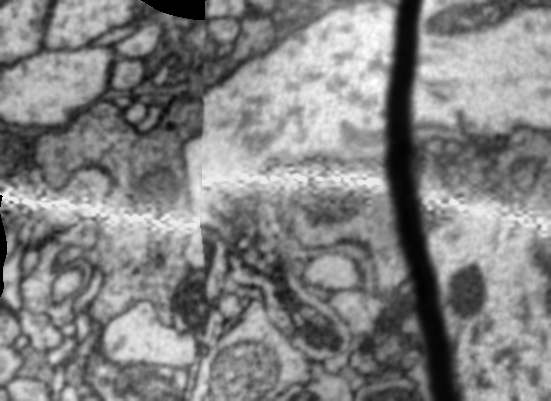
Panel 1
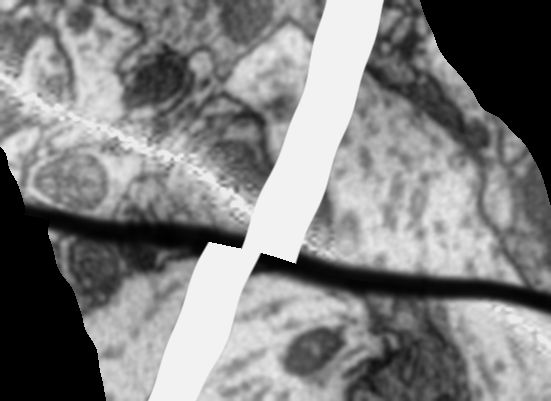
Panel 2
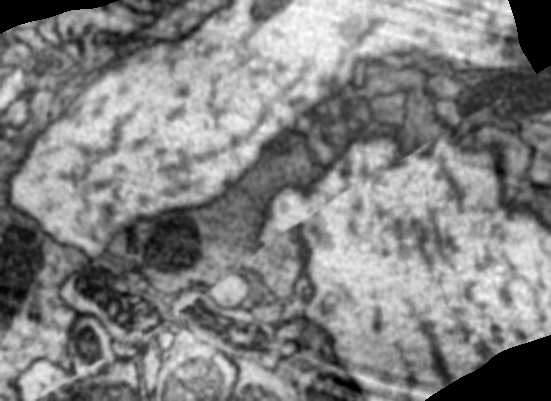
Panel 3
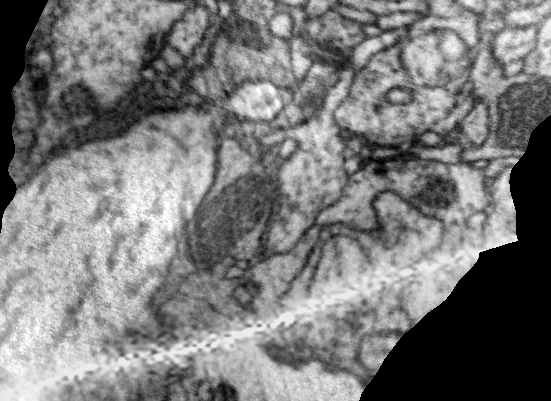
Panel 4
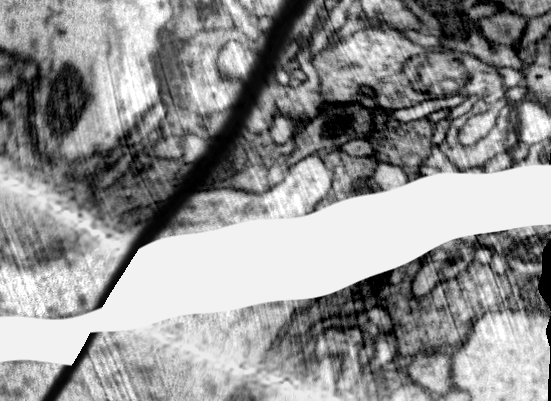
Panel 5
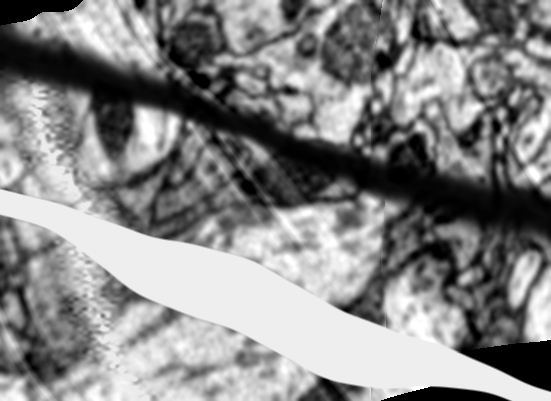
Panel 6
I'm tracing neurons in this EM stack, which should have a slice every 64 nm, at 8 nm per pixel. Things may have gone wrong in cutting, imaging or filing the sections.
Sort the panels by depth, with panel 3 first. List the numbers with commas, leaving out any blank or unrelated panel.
3, 1, 2, 6, 5, 4

